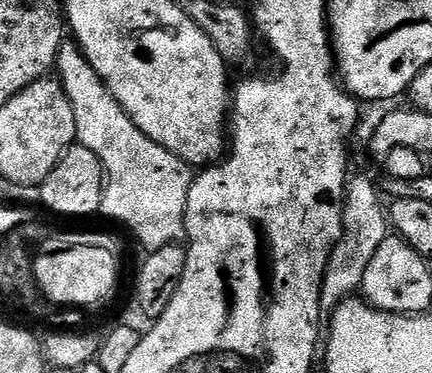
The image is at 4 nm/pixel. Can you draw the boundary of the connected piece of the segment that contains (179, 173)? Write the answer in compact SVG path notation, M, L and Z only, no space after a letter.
M62 41L55 73L63 91L67 91L67 99L71 99L71 111L75 111L77 141L95 151L105 172L101 213L126 225L137 236L142 250L152 251L178 244L185 237L187 195L191 191L194 170L171 151L159 147L159 143L147 139L147 135L135 127L76 41Z

